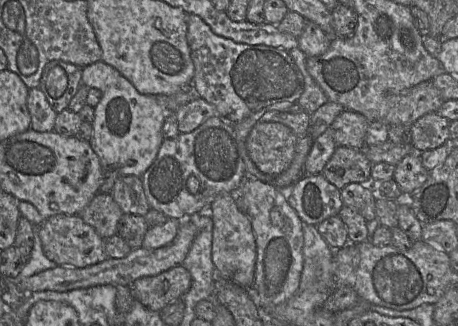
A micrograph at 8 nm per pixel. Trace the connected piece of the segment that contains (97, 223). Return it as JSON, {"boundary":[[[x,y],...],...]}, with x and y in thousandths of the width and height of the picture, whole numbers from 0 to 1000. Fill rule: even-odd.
{"boundary":[[[212,592],[170,660],[231,733],[255,718],[258,684],[269,656],[242,595]]]}

